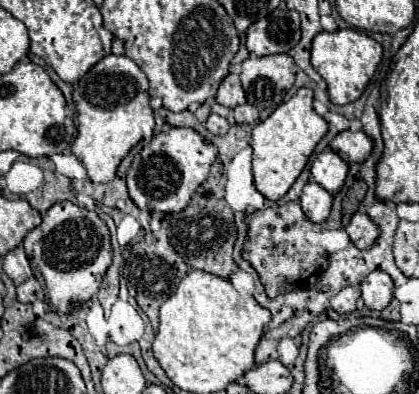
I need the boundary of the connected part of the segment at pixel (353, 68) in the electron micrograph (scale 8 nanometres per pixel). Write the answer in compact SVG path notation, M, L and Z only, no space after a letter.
M345 28L337 32L319 32L313 38L311 46L311 64L327 82L327 92L333 104L355 102L363 94L369 80L373 78L381 62L381 56L383 56L381 44L355 28Z

